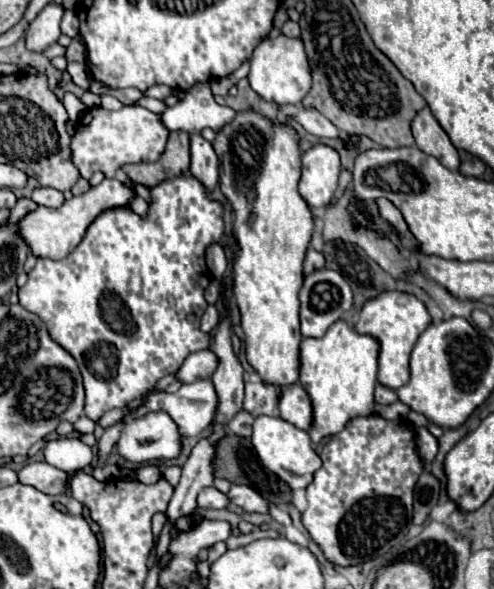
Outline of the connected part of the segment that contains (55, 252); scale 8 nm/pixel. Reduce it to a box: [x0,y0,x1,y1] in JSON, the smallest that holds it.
[20,178,136,260]

